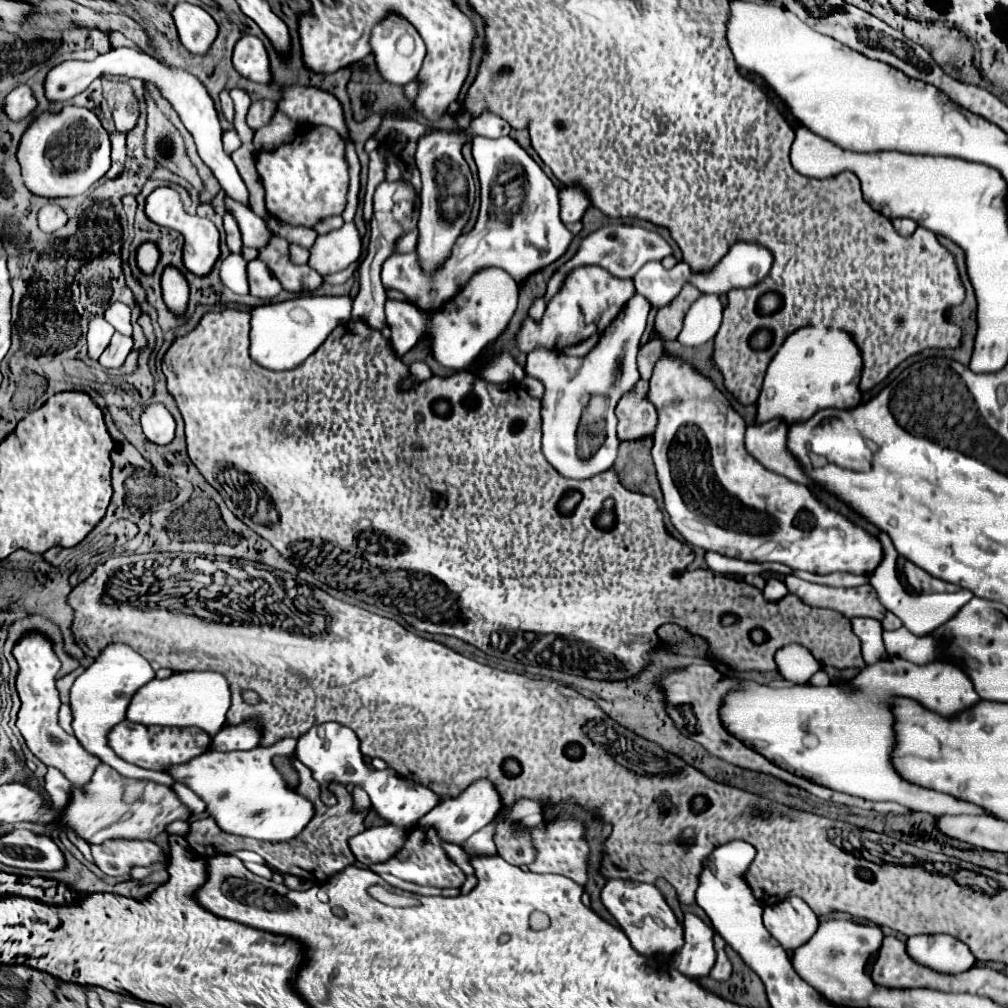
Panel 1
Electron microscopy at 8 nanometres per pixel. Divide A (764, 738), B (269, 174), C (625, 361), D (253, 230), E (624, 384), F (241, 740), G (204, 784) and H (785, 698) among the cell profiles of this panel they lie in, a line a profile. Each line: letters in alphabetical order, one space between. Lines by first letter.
A H
B
C E
D
F
G

